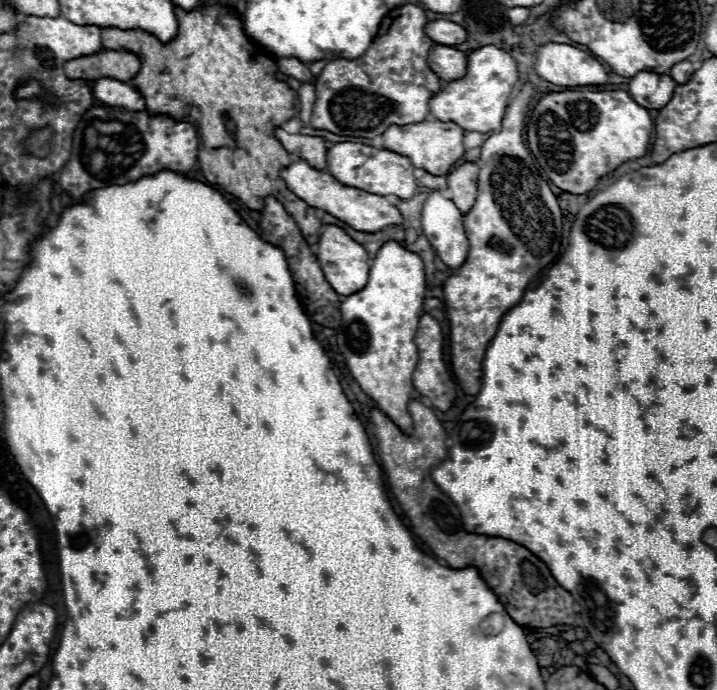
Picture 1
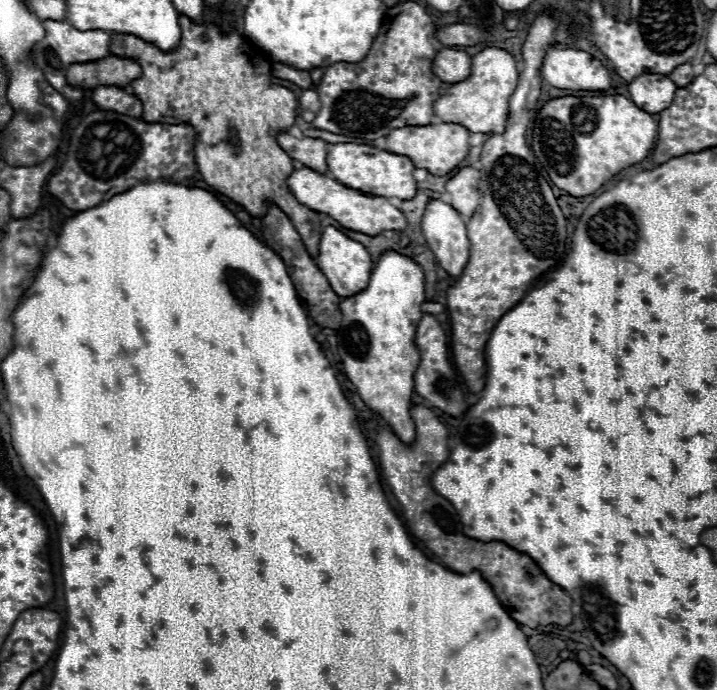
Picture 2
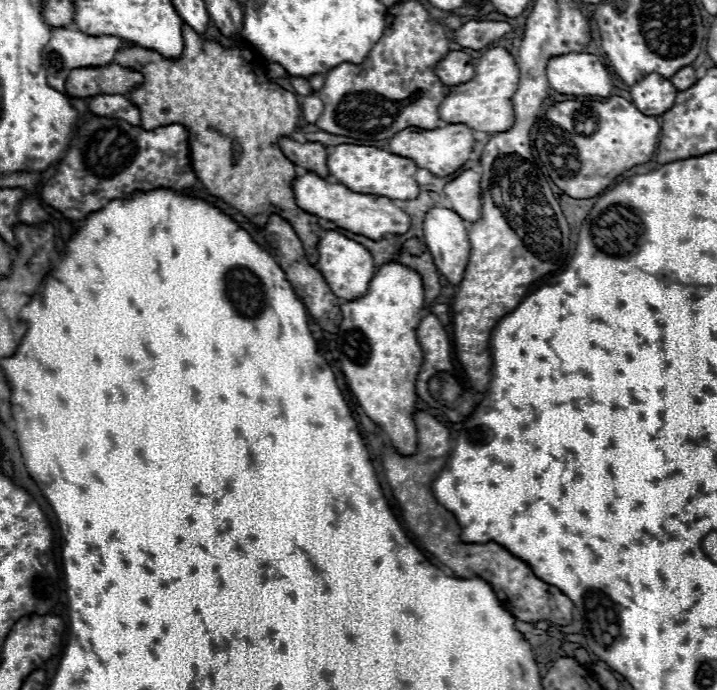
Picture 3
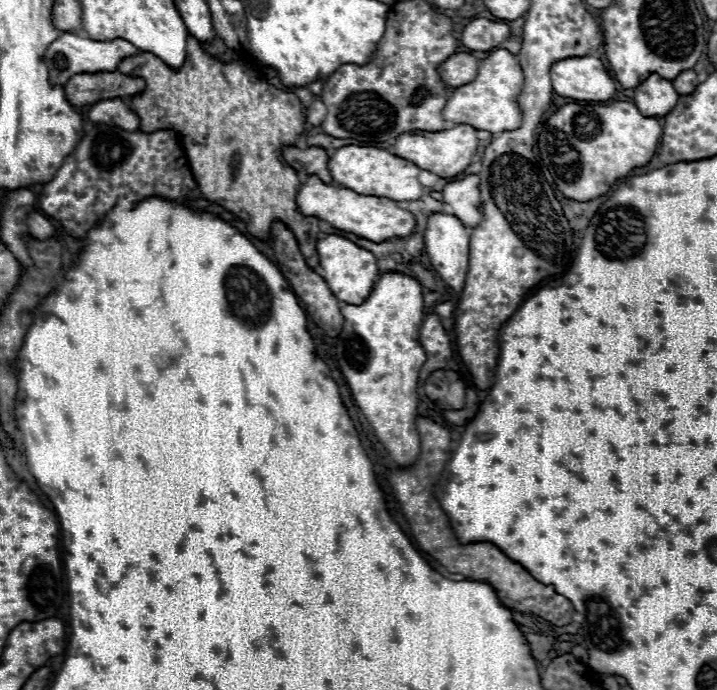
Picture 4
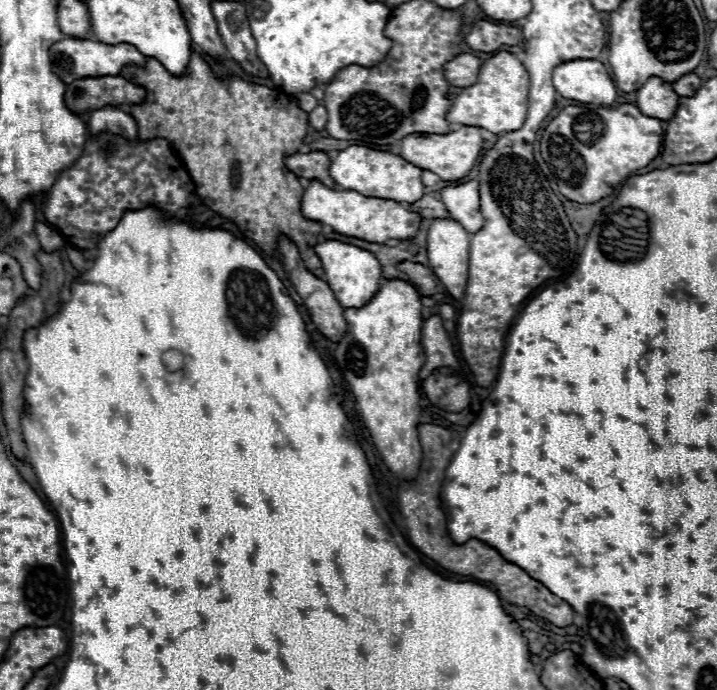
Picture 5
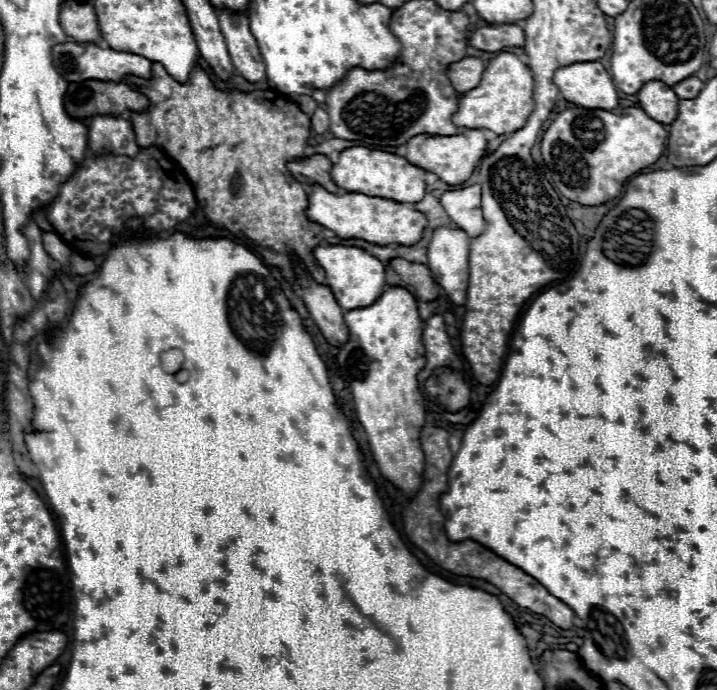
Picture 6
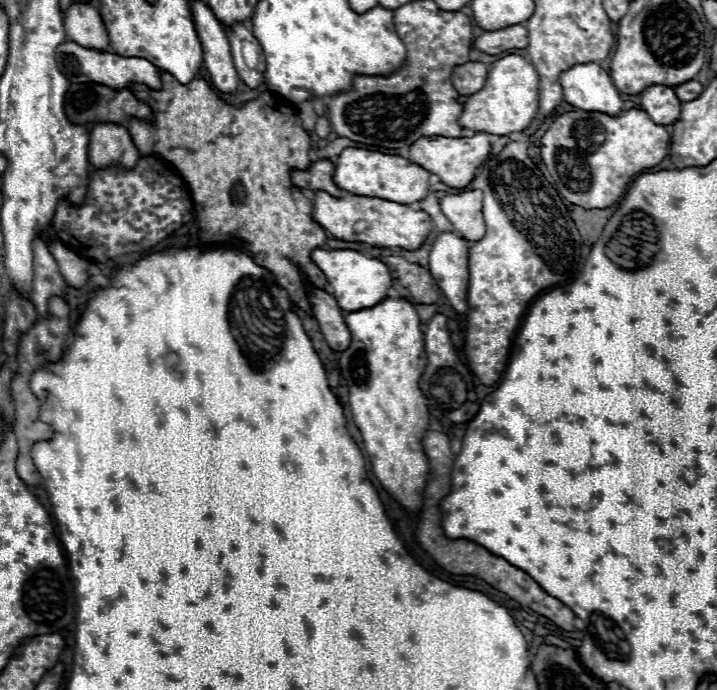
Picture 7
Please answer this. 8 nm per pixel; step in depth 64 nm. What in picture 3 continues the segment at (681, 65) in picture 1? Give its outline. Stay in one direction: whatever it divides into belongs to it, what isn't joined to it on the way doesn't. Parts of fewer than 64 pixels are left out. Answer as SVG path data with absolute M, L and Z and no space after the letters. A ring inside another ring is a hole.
M692 66L680 68L680 70L670 78L670 82L676 86L676 90L688 90L696 80L698 80L698 78L696 78L696 72L694 72Z

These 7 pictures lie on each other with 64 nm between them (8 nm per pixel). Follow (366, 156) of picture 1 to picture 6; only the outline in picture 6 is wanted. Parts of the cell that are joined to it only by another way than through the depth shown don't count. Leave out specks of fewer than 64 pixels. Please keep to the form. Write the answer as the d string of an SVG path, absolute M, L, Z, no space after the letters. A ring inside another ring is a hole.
M352 146L352 148L342 150L338 162L332 164L332 170L330 170L332 180L348 192L360 192L366 196L378 196L378 198L396 200L402 204L420 202L424 198L426 194L424 174L426 174L424 168L410 164L402 156L380 152L380 150L368 150L364 146Z

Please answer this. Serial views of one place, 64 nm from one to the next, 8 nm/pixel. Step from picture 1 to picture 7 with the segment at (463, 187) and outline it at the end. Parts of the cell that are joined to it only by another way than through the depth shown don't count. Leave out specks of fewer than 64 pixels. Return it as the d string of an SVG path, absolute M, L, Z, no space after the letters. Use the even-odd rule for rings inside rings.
M466 190L462 194L446 194L440 198L440 208L452 226L470 242L480 240L486 234L482 218L482 192Z

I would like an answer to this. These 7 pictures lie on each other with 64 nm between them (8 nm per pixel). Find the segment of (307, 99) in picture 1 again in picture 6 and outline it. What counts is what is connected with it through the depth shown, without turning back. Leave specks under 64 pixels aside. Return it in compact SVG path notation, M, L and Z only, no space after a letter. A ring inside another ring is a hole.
M316 108L314 114L312 114L312 128L314 128L318 134L324 134L324 132L328 132L328 126L330 126L330 122L328 122L326 110Z

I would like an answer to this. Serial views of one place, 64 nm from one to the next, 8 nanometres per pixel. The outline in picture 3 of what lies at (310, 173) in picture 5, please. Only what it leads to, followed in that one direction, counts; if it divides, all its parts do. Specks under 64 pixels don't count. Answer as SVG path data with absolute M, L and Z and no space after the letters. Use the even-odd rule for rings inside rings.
M280 138L278 140L280 144L280 150L284 152L286 158L290 158L294 164L326 178L330 172L328 172L328 166L326 166L326 158L328 158L328 152L326 152L326 146L320 144L320 142L296 142L292 138Z

